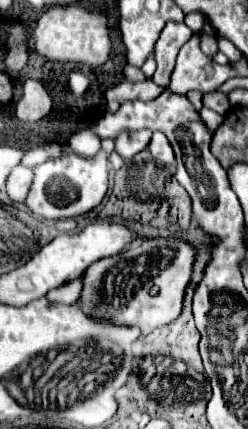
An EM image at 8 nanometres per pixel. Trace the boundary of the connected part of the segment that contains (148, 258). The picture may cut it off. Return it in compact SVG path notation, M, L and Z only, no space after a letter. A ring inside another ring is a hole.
M166 236L146 240L140 246L130 248L126 254L116 254L94 262L84 272L82 298L76 306L82 306L82 310L90 310L94 318L104 318L116 326L136 326L140 328L142 336L148 336L156 328L170 324L180 316L192 262L194 248L184 238ZM152 286L158 288L156 296L150 296Z

